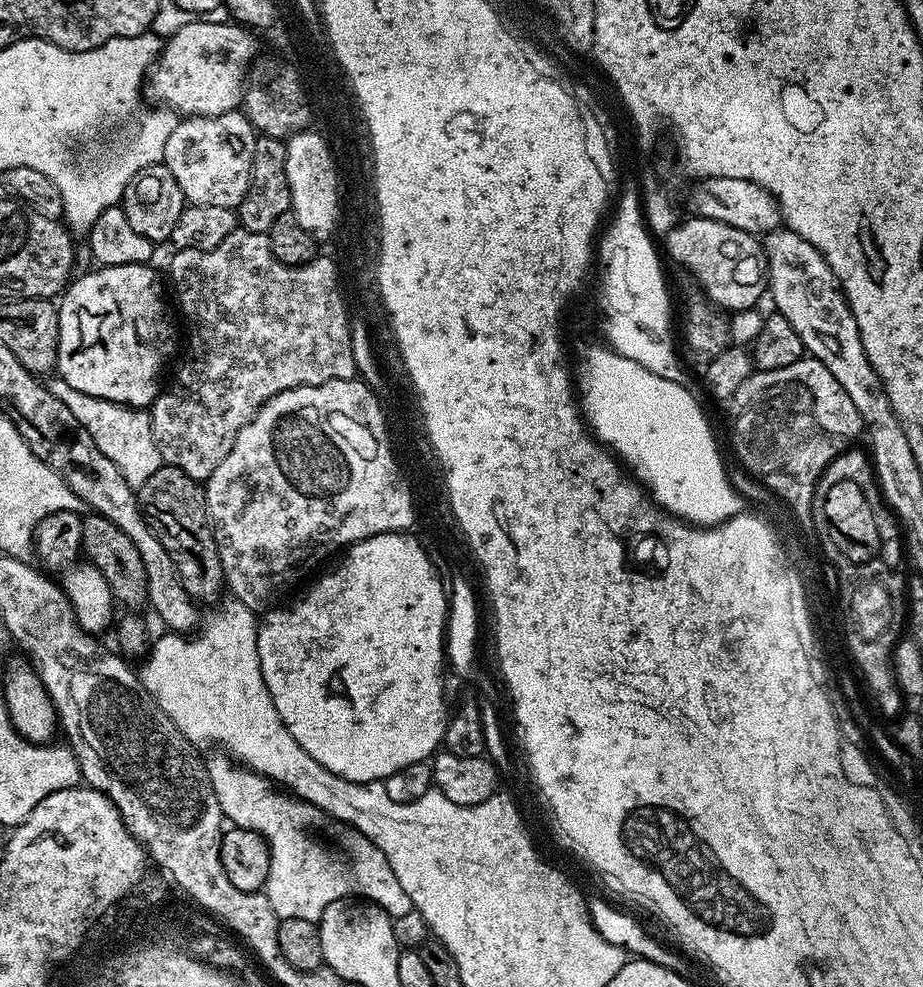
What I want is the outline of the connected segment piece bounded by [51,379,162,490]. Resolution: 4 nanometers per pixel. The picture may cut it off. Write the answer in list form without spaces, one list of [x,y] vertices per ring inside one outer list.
[[[57,379],[55,383],[51,385],[52,393],[65,404],[70,414],[74,414],[74,418],[86,430],[94,446],[106,458],[110,458],[114,466],[118,466],[118,470],[122,472],[122,478],[126,478],[131,488],[140,489],[142,482],[146,482],[146,478],[150,478],[150,474],[154,474],[154,470],[162,466],[154,442],[154,434],[150,430],[148,412],[115,404],[102,398],[94,398],[90,394],[82,394],[82,390],[74,390],[66,386],[66,382],[61,379]]]

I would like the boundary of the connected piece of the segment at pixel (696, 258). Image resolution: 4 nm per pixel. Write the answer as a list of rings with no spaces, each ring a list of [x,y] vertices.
[[[701,216],[685,218],[680,224],[668,228],[668,252],[684,268],[696,275],[695,283],[701,292],[725,313],[741,312],[757,307],[766,292],[768,263],[757,237],[749,232],[734,230],[717,220]]]

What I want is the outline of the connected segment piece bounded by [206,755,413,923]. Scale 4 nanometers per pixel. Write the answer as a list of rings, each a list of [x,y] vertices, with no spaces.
[[[220,756],[207,757],[206,760],[218,806],[229,825],[257,832],[268,843],[270,874],[266,874],[262,891],[277,920],[302,918],[317,923],[322,918],[322,910],[326,910],[330,902],[349,898],[363,898],[377,904],[393,918],[410,914],[413,909],[410,894],[402,890],[394,870],[390,870],[390,862],[386,862],[386,854],[382,854],[370,838],[355,830],[345,831],[340,844],[348,861],[339,860],[312,837],[311,828],[322,820],[320,809],[281,790],[273,781],[259,776],[252,769]]]

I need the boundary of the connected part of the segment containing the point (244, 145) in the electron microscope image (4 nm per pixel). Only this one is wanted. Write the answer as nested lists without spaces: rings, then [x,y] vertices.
[[[240,110],[217,116],[190,116],[177,122],[170,138],[166,138],[162,162],[174,174],[174,182],[178,182],[188,204],[236,210],[250,186],[257,135]]]

